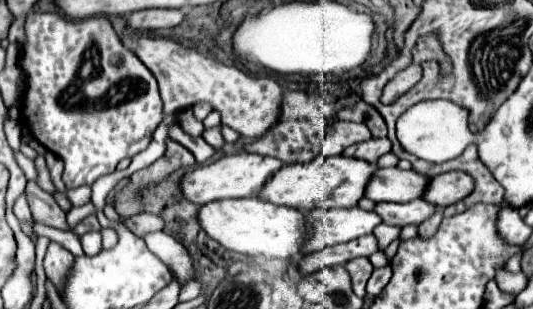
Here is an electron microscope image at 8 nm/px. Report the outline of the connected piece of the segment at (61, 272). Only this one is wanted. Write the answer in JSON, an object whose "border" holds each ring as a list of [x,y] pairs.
{"border":[[[51,243],[47,247],[47,255],[45,255],[45,273],[47,273],[47,279],[55,285],[55,289],[59,293],[63,293],[63,285],[67,283],[67,277],[73,269],[73,261],[75,257],[63,249],[59,243]]]}

